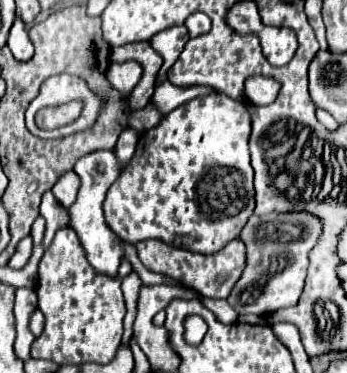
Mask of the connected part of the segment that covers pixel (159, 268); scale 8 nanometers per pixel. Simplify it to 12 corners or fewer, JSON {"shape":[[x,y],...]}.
{"shape":[[148,239],[135,247],[149,270],[204,297],[226,299],[246,249],[238,239],[214,255]]}

